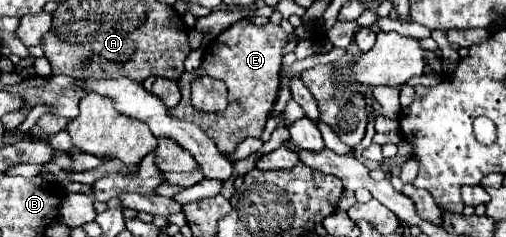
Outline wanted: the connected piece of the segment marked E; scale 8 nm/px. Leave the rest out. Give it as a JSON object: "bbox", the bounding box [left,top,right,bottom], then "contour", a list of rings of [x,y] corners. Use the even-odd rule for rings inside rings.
{"bbox":[171,20,287,156],"contour":[[[247,20],[235,22],[231,28],[221,32],[217,38],[209,42],[203,54],[203,64],[195,72],[185,72],[179,78],[179,90],[183,94],[181,102],[171,110],[179,120],[191,120],[199,128],[203,128],[217,144],[219,152],[225,156],[231,156],[235,148],[249,136],[261,136],[265,122],[269,118],[269,112],[277,100],[279,84],[281,84],[281,58],[283,58],[283,46],[287,44],[287,34],[281,30],[281,26],[255,26]],[[199,76],[213,76],[227,84],[229,92],[229,104],[225,112],[213,112],[205,114],[193,108],[191,104],[191,82]]]}

